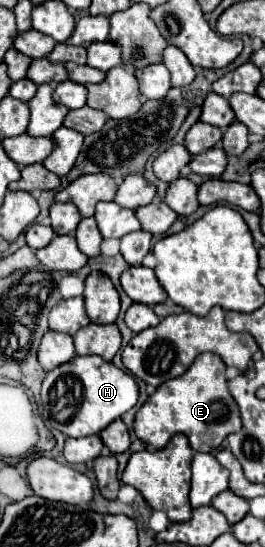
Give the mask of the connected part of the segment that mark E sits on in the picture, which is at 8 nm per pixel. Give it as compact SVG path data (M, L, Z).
M211 352L199 354L185 374L163 382L155 394L137 410L133 430L137 438L155 448L163 448L175 434L185 434L195 452L213 452L223 440L241 428L239 406L227 388L225 362Z

